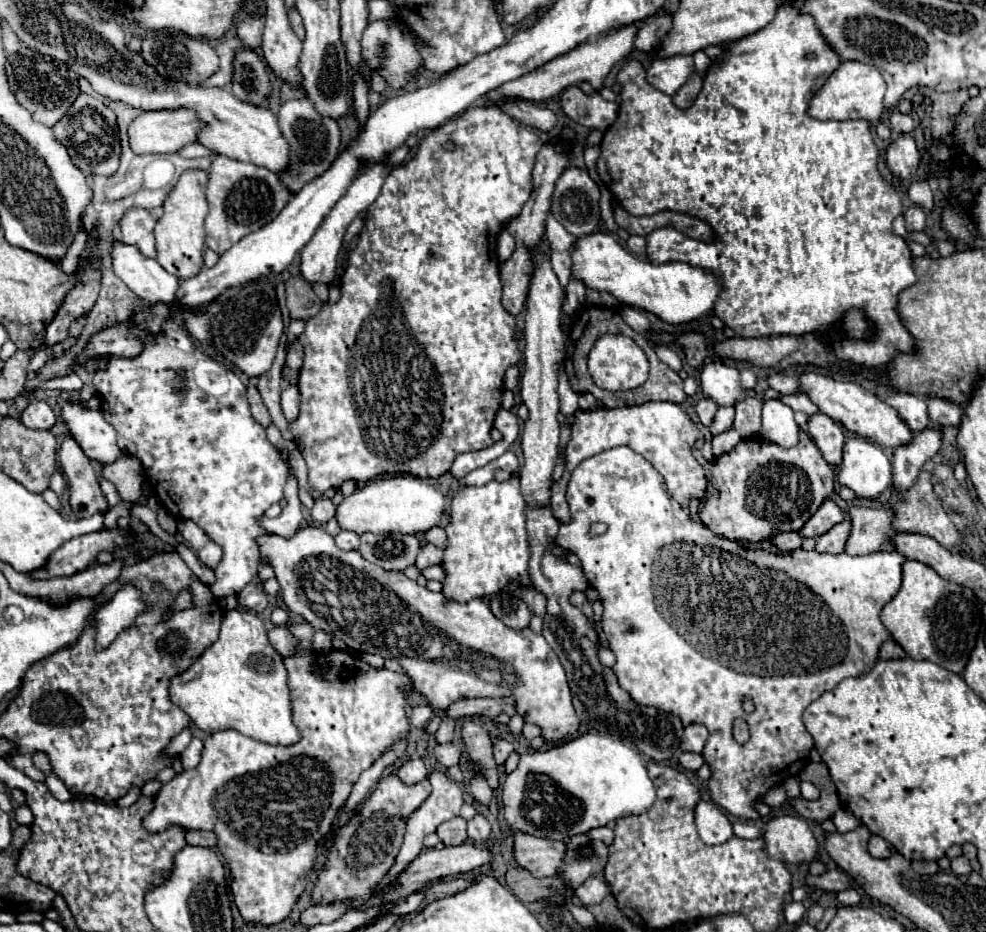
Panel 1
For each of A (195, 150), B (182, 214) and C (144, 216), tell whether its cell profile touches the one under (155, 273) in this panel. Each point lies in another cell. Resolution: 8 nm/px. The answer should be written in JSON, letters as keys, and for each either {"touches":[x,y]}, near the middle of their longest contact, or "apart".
{"A":"apart","B":{"touches":[166,270]},"C":{"touches":[137,247]}}

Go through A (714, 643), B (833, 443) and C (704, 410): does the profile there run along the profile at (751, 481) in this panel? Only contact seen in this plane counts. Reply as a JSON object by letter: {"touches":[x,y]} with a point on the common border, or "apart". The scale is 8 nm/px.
{"A":{"touches":[715,532]},"B":{"touches":[819,450]},"C":"apart"}

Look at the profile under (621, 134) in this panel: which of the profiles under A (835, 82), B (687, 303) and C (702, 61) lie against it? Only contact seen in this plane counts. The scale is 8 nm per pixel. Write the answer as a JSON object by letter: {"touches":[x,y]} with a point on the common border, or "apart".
{"A":{"touches":[831,119]},"B":{"touches":[692,266]},"C":{"touches":[708,69]}}

